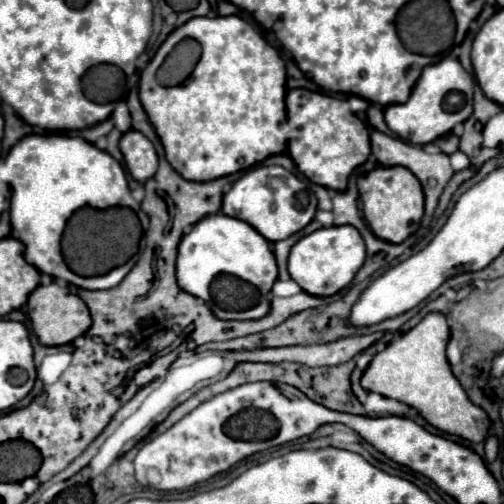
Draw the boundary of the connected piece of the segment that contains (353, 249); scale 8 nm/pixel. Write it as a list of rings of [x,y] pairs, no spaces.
[[[330,226],[300,238],[292,246],[288,258],[288,272],[302,286],[304,292],[314,296],[332,296],[351,285],[352,278],[364,264],[364,258],[366,258],[366,246],[356,228]]]

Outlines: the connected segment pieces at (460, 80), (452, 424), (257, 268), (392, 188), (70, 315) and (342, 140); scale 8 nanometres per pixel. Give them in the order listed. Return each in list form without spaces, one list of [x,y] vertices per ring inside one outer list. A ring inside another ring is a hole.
[[[444,58],[422,70],[406,104],[392,104],[384,110],[388,128],[406,142],[426,144],[438,140],[472,116],[472,78],[456,58]]]
[[[438,312],[426,314],[418,326],[400,334],[400,338],[396,338],[380,354],[374,356],[362,376],[362,388],[416,408],[428,424],[442,432],[466,438],[470,442],[484,442],[490,420],[482,408],[474,406],[468,400],[464,388],[454,378],[446,358],[448,340],[450,326],[446,316]]]
[[[224,214],[202,218],[178,246],[178,286],[202,298],[220,320],[260,320],[270,312],[270,290],[278,278],[276,258],[268,240],[250,224]]]
[[[404,166],[376,168],[358,179],[359,198],[362,213],[368,220],[372,232],[388,242],[404,242],[420,224],[424,214],[424,192],[420,180]]]
[[[52,282],[48,286],[38,286],[32,292],[32,296],[28,298],[26,306],[28,306],[28,316],[32,320],[34,334],[38,336],[38,340],[44,346],[70,344],[74,338],[82,336],[90,328],[90,324],[92,324],[88,306],[82,302],[82,298],[72,294],[66,286],[60,286],[56,282]]]
[[[296,88],[288,92],[288,126],[292,128],[292,140],[288,146],[290,158],[298,170],[314,184],[332,190],[346,190],[350,172],[364,164],[370,154],[370,140],[364,122],[352,114],[346,100],[326,96],[322,92],[310,92]]]

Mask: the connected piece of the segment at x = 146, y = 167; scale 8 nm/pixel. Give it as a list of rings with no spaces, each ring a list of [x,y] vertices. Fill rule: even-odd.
[[[128,130],[120,140],[124,164],[134,180],[146,182],[158,170],[158,156],[152,142],[138,130]]]

